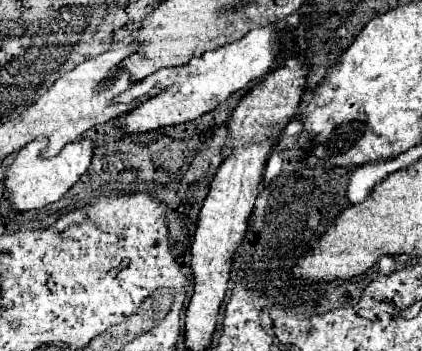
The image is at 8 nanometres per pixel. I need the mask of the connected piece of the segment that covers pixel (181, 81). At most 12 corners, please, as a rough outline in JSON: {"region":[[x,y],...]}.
{"region":[[271,25],[157,73],[119,117],[141,135],[193,121],[269,73]]}

